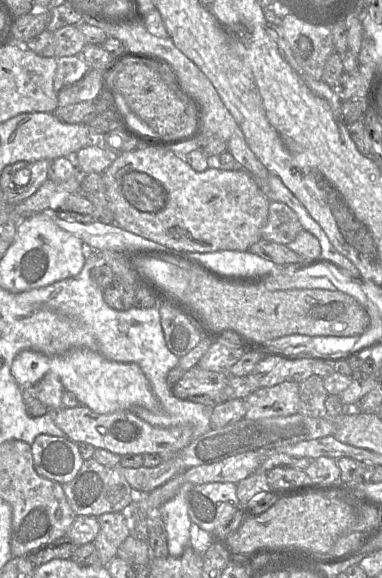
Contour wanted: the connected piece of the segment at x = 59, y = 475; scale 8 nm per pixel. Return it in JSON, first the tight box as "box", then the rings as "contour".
{"box":[31,435,84,485],"contour":[[[38,435],[31,451],[37,474],[61,485],[70,482],[84,462],[79,445],[67,437]]]}

